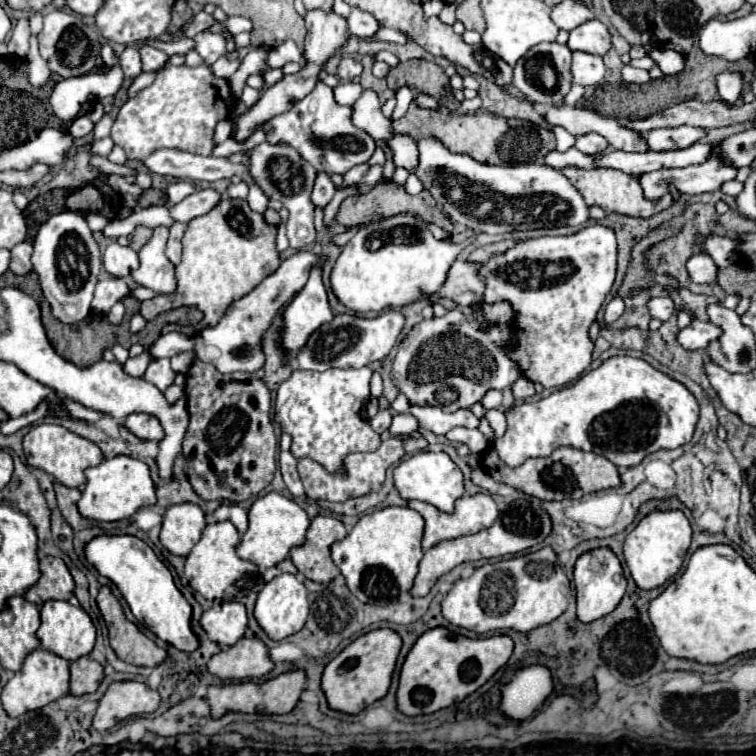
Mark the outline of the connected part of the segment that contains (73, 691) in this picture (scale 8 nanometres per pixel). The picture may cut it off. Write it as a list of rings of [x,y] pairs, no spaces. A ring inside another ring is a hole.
[[[80,657],[70,663],[70,695],[94,693],[104,679],[104,669],[90,657]]]

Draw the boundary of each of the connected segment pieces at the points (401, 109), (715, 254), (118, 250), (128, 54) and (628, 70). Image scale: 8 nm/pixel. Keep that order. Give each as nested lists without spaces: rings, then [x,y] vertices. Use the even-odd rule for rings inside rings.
[[[400,87],[400,89],[396,89],[396,107],[394,107],[394,113],[392,113],[392,119],[394,119],[394,121],[400,119],[400,117],[406,113],[406,109],[408,109],[408,105],[410,105],[412,99],[414,99],[414,95],[412,95],[410,87]]]
[[[708,235],[704,249],[706,253],[710,253],[710,257],[714,259],[714,263],[718,267],[726,267],[726,265],[734,265],[738,261],[738,253],[734,251],[738,241],[730,239],[730,237],[718,237],[718,235]]]
[[[112,241],[104,255],[102,255],[102,261],[104,261],[104,269],[114,275],[114,277],[126,277],[132,269],[138,267],[138,253],[130,247],[122,247],[118,245],[116,241]]]
[[[128,45],[122,53],[120,53],[120,63],[124,69],[126,79],[134,79],[142,73],[142,65],[140,65],[140,55],[138,55],[138,47],[136,45]]]
[[[626,65],[626,67],[622,69],[622,79],[624,79],[626,83],[648,83],[648,81],[650,81],[650,73]]]

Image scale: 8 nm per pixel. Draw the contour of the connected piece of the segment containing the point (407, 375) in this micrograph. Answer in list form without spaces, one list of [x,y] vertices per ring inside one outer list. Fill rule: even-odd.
[[[448,311],[444,317],[434,317],[430,321],[422,321],[412,327],[406,339],[400,343],[394,365],[392,365],[392,381],[394,385],[408,397],[414,405],[436,405],[442,411],[458,411],[478,403],[488,389],[504,389],[512,385],[520,373],[514,361],[502,353],[502,345],[510,341],[508,327],[492,327],[488,331],[474,329],[462,315],[462,311]]]

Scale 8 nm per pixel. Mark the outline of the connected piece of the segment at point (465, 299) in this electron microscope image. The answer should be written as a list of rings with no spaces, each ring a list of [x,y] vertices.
[[[454,261],[444,285],[432,295],[432,299],[438,301],[444,297],[464,307],[478,307],[482,299],[482,277],[476,275],[476,269],[478,263]]]

